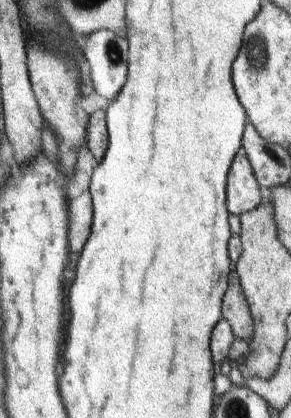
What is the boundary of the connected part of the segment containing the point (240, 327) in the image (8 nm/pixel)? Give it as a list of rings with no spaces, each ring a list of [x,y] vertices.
[[[229,272],[227,276],[227,290],[223,294],[223,304],[221,304],[221,320],[229,324],[235,340],[243,340],[247,344],[251,342],[253,318],[249,314],[243,290],[239,286],[237,272]]]

